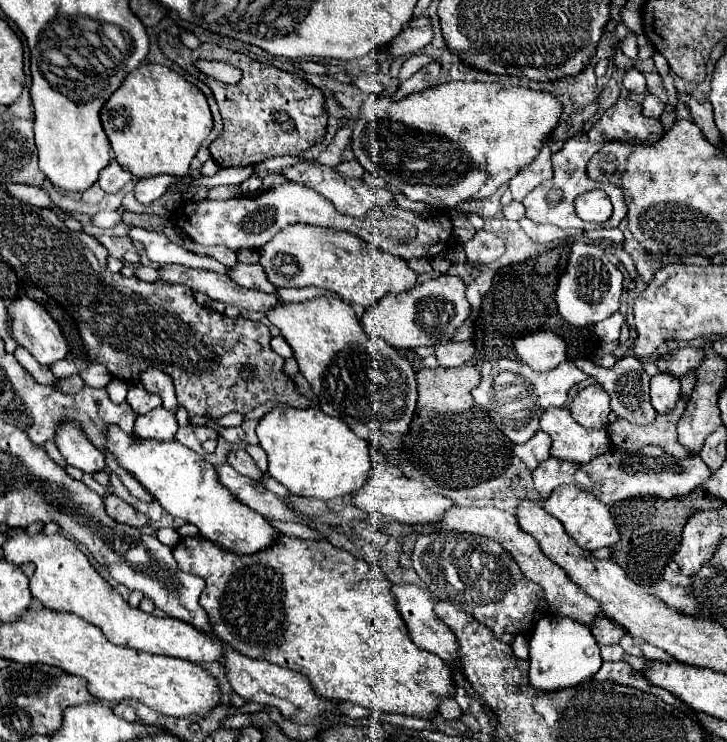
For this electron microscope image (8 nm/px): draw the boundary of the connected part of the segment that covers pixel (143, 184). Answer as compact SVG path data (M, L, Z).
M160 174L160 176L150 176L150 178L142 178L138 180L138 184L134 186L134 196L138 202L142 204L150 204L154 200L158 200L170 184L174 184L178 178L176 176L168 176L168 174Z

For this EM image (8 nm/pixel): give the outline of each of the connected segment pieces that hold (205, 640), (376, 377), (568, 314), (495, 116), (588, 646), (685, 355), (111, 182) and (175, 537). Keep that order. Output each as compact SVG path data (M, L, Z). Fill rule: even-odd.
M24 530L16 536L10 536L4 544L4 558L12 564L34 564L34 574L30 576L30 592L46 608L72 612L84 618L88 624L94 624L102 634L118 646L130 646L150 654L176 656L192 662L220 662L222 648L220 642L194 626L176 620L176 618L158 618L146 614L140 608L132 608L90 564L86 554L62 534L26 534Z
M332 296L298 304L282 302L268 312L268 320L280 328L292 346L300 372L312 384L326 414L344 418L348 426L366 424L384 432L408 434L418 398L414 368L384 340L368 344L372 336L364 332L350 302Z
M586 242L574 244L570 262L556 290L556 304L560 316L572 326L598 324L620 308L620 294L622 294L622 272L612 262L602 264L602 250Z
M446 82L410 94L400 102L390 102L380 96L370 98L356 120L352 150L368 172L404 192L408 200L420 200L436 208L454 208L464 200L488 198L502 184L508 184L508 180L536 158L544 140L550 138L558 126L560 116L562 102L552 92L502 86L498 82Z
M544 616L538 620L530 638L530 684L542 692L554 692L590 680L602 664L598 642L590 626L568 616Z
M678 348L678 350L658 358L656 366L660 372L668 372L676 378L682 378L690 370L696 372L702 360L704 360L702 348Z
M110 160L108 168L104 168L104 172L100 172L100 178L98 178L98 184L104 192L120 192L124 188L126 182L130 182L134 176L122 168L116 160Z
M162 528L162 530L158 530L158 540L162 542L162 544L166 544L166 546L170 546L170 548L174 548L176 544L178 544L178 540L180 540L180 534L174 530L174 528Z

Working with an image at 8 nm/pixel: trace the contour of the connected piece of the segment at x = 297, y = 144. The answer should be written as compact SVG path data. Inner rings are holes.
M168 32L158 34L158 44L164 56L176 62L180 68L184 68L188 74L200 74L194 68L194 60L198 58L222 60L244 72L244 78L234 86L218 82L208 76L202 78L202 82L214 92L224 118L222 134L210 144L212 158L222 168L258 164L270 156L298 156L302 150L308 150L316 142L316 138L318 142L324 138L326 134L324 96L320 88L312 86L296 72L284 72L272 64L260 64L238 52L230 54L228 48L220 48L216 44L202 44L196 50L190 50L180 42L180 38Z

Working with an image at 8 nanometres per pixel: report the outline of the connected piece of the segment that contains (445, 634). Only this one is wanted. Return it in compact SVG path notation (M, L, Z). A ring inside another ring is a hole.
M392 584L392 586L390 586L390 594L392 594L394 600L396 600L396 608L398 608L402 620L406 622L406 628L408 628L408 632L410 632L410 638L412 638L420 648L424 648L424 650L428 650L428 652L436 652L436 654L438 654L440 658L444 658L444 660L448 662L448 666L452 668L452 662L458 662L458 660L460 660L460 656L456 654L458 644L456 644L454 634L446 628L446 624L444 624L440 618L434 616L434 600L430 598L430 594L428 594L424 588L416 586L416 584Z

